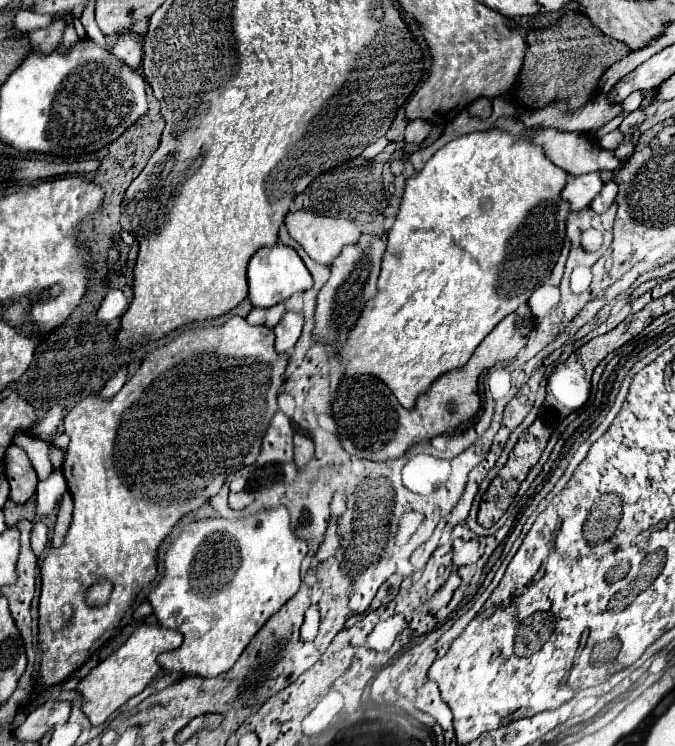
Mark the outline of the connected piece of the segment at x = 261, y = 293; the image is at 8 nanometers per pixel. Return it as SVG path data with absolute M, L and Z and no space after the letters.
M274 245L270 249L260 249L248 263L248 299L252 307L272 307L280 301L286 301L298 291L306 291L312 287L312 277L292 247Z

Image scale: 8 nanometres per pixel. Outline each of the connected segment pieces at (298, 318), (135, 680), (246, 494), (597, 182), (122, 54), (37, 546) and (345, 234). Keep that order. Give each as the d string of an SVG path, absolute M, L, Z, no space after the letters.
M286 311L282 321L274 327L274 333L276 333L276 345L274 347L278 353L290 353L292 351L292 347L296 345L298 337L300 337L302 323L304 323L302 313Z
M162 625L138 627L116 653L106 657L98 667L94 667L90 671L90 675L86 679L80 681L78 691L84 695L84 709L82 711L86 713L90 723L102 725L120 705L124 705L130 697L142 693L156 679L156 675L162 669L158 665L156 657L164 651L178 649L180 643L182 643L182 635L176 629L168 629Z
M240 491L240 493L230 493L230 507L232 509L244 509L254 501L254 493L250 491Z
M586 173L586 175L576 175L576 177L568 177L568 183L562 191L562 199L566 199L570 203L570 207L574 211L584 209L592 203L592 199L600 193L600 189L604 187L600 173Z
M122 33L112 49L112 55L116 55L116 59L120 59L126 67L132 67L134 71L142 63L142 41L132 39L130 33Z
M36 521L34 527L32 527L32 537L30 537L32 551L40 555L46 547L46 541L48 541L48 525L42 523L42 521Z
M306 211L286 215L290 237L322 265L332 265L344 245L358 243L362 231L350 219L332 219Z

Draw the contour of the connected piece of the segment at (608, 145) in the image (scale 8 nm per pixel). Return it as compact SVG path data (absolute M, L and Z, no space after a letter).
M620 131L616 133L606 133L602 137L598 137L598 143L604 147L604 149L616 149L616 145L620 145L620 141L624 139L624 135Z

